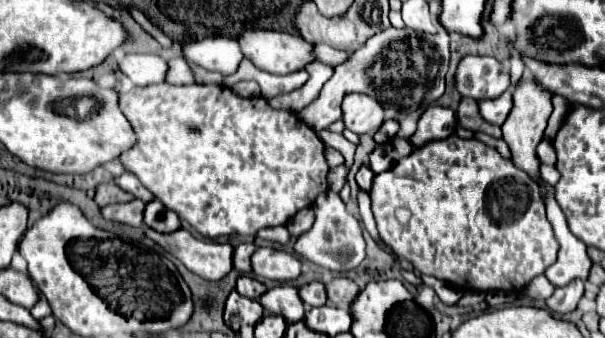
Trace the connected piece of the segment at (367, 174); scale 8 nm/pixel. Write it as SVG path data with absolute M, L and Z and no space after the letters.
M360 168L358 170L358 174L356 174L356 182L358 182L358 186L364 190L364 192L370 192L370 188L372 188L372 178L374 178L374 174L372 174L372 170L370 168Z

